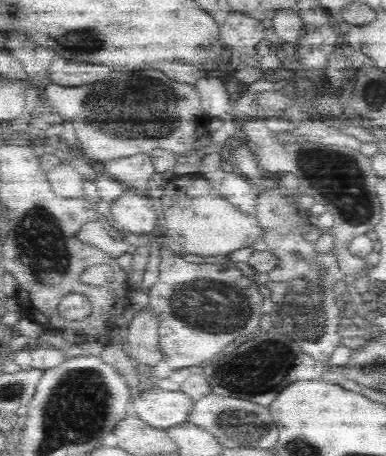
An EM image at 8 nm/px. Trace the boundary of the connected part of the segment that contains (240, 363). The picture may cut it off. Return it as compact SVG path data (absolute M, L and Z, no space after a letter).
M272 330L254 336L231 353L216 355L202 368L202 374L206 377L212 392L222 396L238 397L267 407L287 384L304 379L322 378L324 370L333 365L346 367L354 360L356 352L358 348L339 346L332 356L332 364L318 364L306 356L292 339Z

